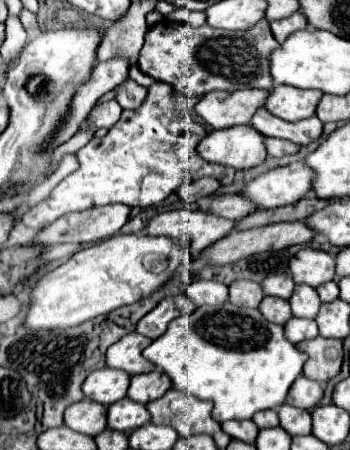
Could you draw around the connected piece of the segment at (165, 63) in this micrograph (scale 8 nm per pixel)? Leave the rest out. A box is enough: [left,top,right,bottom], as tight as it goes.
[139,18,279,98]

